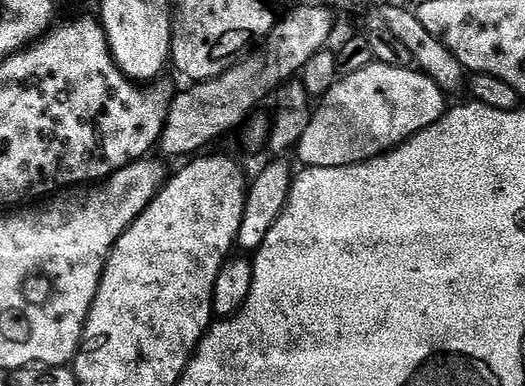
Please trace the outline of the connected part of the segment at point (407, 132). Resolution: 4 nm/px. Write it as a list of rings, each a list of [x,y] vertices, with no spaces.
[[[376,62],[368,64],[363,70],[355,70],[355,74],[341,76],[328,93],[320,97],[321,104],[312,109],[307,131],[297,143],[295,156],[302,160],[305,168],[334,168],[335,166],[351,166],[361,164],[380,156],[383,152],[409,140],[415,133],[422,132],[431,126],[447,111],[446,93],[442,92],[432,78],[412,67],[396,68]]]

